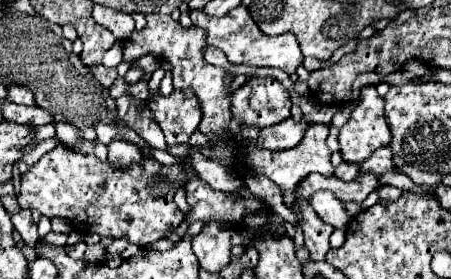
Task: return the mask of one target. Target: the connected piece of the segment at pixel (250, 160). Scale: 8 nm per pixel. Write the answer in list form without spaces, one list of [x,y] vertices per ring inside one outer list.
[[[312,124],[312,126],[308,126],[308,130],[304,134],[304,142],[300,142],[300,146],[294,146],[290,150],[280,150],[280,152],[270,152],[270,150],[262,150],[262,148],[254,146],[254,148],[250,148],[250,154],[246,150],[246,152],[238,154],[238,158],[256,174],[266,174],[274,184],[278,184],[282,190],[282,196],[284,196],[284,204],[288,208],[292,208],[292,202],[296,200],[294,188],[298,186],[298,182],[304,176],[308,176],[310,172],[320,172],[324,176],[334,174],[334,166],[330,162],[330,150],[326,146],[326,136],[328,136],[326,124]]]

